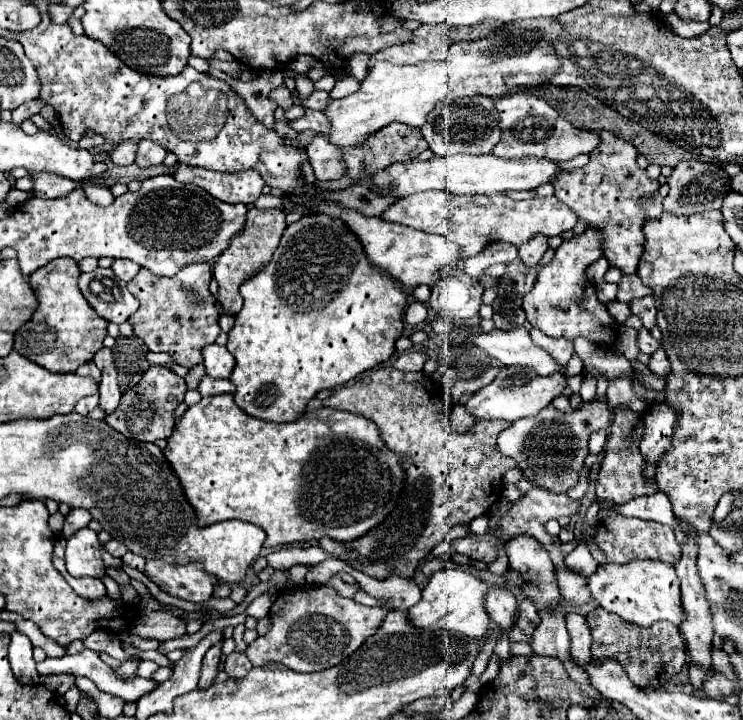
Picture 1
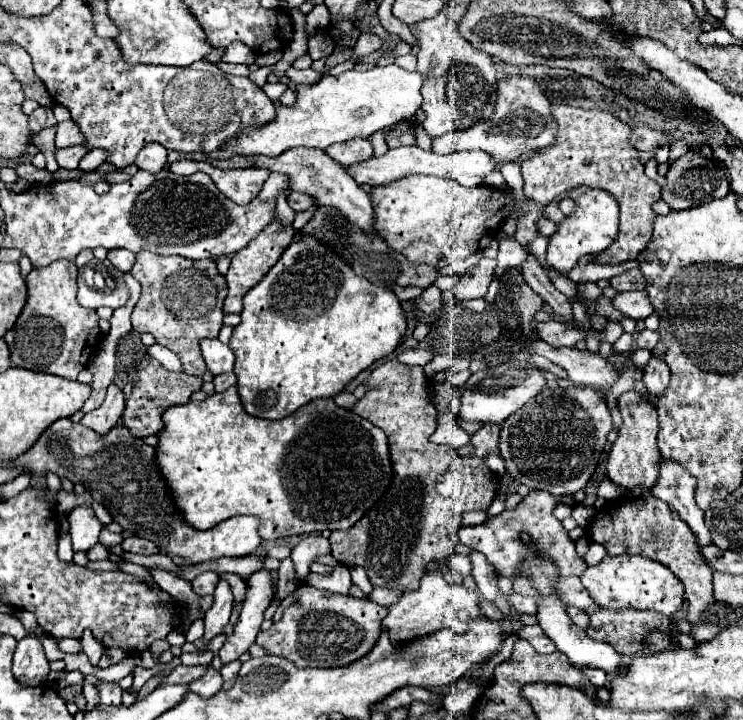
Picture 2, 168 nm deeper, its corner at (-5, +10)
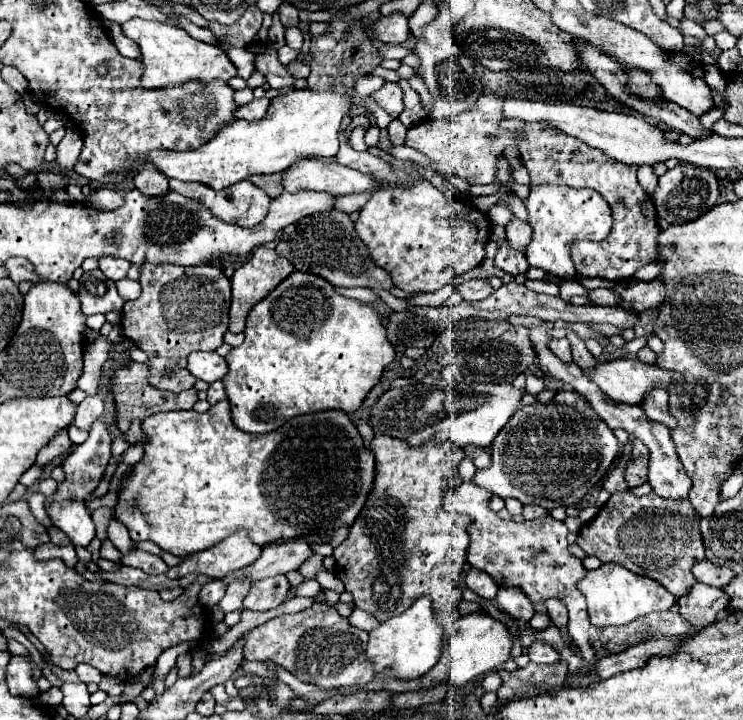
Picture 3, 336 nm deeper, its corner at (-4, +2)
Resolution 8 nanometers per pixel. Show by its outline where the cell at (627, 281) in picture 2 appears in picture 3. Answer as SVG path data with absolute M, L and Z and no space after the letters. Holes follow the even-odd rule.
M598 288L588 292L588 300L594 306L616 306L616 296L612 296L608 288Z

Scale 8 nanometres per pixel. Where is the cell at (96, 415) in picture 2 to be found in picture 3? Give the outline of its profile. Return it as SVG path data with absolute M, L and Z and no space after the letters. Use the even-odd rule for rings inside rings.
M102 420L94 422L88 440L86 440L84 444L76 446L76 448L64 458L62 470L64 470L66 478L58 484L56 494L50 496L50 498L46 498L48 518L50 518L52 524L54 524L58 530L62 530L62 532L72 540L72 544L76 544L76 546L88 546L88 544L92 542L92 538L96 536L96 532L94 532L94 522L92 522L92 518L90 518L90 512L88 512L86 506L84 506L84 498L98 488L98 484L100 484L102 476L104 476L104 470L106 470L108 460L110 460L110 456L112 456L110 444L112 444L112 438L110 438L110 434L108 434L108 430L106 430L106 424L104 424Z

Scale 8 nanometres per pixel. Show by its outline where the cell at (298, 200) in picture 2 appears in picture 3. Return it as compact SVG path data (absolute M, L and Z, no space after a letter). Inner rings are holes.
M362 192L362 194L352 194L352 196L338 196L336 206L338 206L338 210L342 210L346 214L360 212L362 206L370 200L370 196L372 196L372 192Z

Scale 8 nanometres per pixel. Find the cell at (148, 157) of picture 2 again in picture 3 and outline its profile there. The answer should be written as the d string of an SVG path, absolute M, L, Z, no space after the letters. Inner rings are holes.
M152 168L140 172L140 176L134 178L134 186L144 196L164 196L168 192L168 180L160 176L160 172L152 172Z

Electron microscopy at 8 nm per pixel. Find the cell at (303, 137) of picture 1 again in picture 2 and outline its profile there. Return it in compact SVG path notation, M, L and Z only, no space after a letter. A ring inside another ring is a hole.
M397 64L375 66L371 70L349 70L339 76L323 76L317 84L297 86L297 102L293 106L279 106L277 118L263 128L251 128L243 136L237 136L221 152L209 154L211 158L231 158L233 154L263 154L279 156L281 152L307 146L325 148L335 142L347 142L353 138L369 138L377 130L393 126L401 120L409 120L421 108L421 86L429 76L423 72L409 72ZM361 108L369 108L367 116L359 116Z

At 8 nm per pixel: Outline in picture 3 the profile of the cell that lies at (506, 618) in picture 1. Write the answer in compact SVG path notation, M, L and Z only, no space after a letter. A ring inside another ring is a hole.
M470 568L466 574L466 586L484 600L494 600L498 592L498 584L486 572L480 572L476 568Z

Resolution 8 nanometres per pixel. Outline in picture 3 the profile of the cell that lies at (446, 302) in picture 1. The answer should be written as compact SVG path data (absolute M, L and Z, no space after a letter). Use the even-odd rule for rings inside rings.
M476 278L476 280L468 280L464 284L458 286L458 292L462 294L464 300L470 300L470 302L476 302L476 300L484 300L488 298L494 288L490 286L488 278Z

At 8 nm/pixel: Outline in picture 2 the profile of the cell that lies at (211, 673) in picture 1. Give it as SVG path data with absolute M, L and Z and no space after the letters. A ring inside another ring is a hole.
M211 664L207 666L207 670L201 678L197 678L189 684L189 688L193 692L197 692L199 696L213 696L215 692L221 690L221 686L223 686L223 678L221 678L219 670L215 670Z

